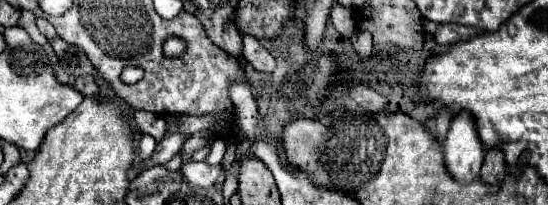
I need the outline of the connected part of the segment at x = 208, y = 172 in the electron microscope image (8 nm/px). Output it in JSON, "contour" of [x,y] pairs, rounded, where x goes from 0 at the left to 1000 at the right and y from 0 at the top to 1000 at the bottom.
{"contour":[[[374,785],[367,795],[338,795],[330,805],[330,834],[338,854],[338,883],[349,902],[349,912],[363,912],[363,922],[378,922],[378,912],[389,912],[396,893],[396,873],[403,863],[407,844],[407,795],[400,805],[381,805]]]}

